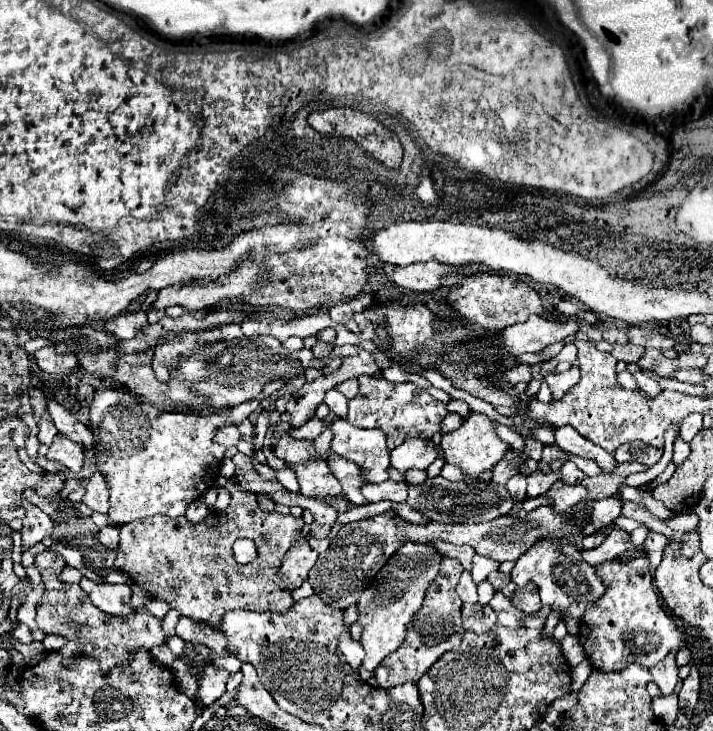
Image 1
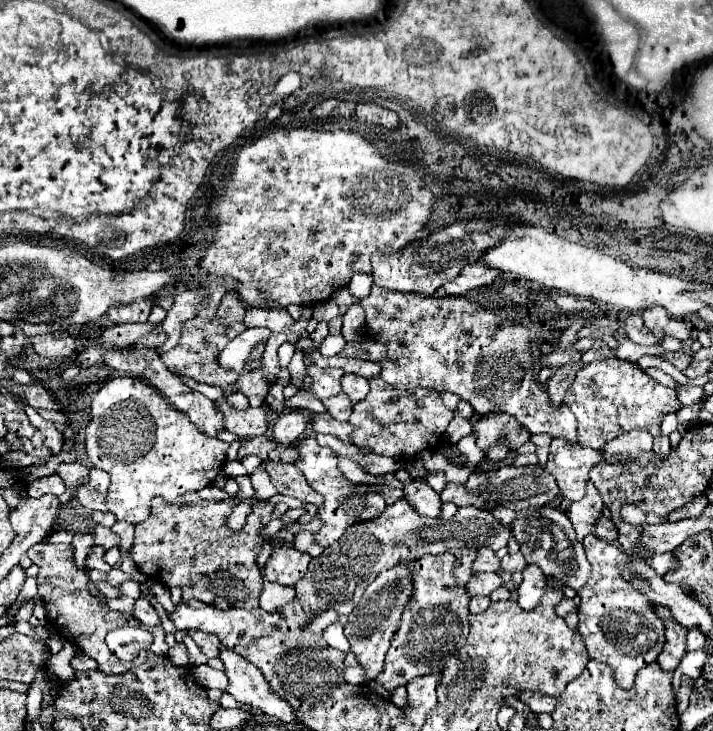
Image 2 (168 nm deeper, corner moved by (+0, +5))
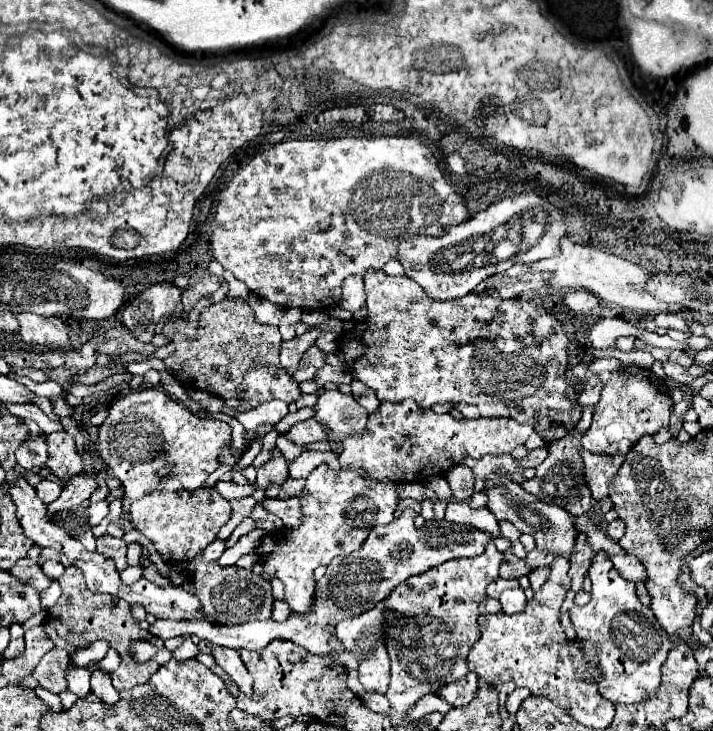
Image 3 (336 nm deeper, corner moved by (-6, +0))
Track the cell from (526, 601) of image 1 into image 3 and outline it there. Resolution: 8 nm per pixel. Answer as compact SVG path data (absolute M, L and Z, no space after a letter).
M542 567L542 569L534 569L534 573L528 575L530 579L530 585L534 591L538 591L546 581L548 581L548 575L550 575L550 567Z

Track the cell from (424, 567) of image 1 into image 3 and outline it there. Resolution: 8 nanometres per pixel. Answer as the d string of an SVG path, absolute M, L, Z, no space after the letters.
M382 601L378 607L354 617L354 619L344 619L336 625L336 637L342 641L342 645L354 655L358 657L358 675L360 675L360 683L364 685L364 689L368 693L386 693L388 683L390 683L390 659L384 647L384 605L386 601Z

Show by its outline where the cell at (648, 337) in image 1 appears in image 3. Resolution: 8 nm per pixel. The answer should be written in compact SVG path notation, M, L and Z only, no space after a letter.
M658 313L654 317L656 325L662 327L662 329L676 329L676 331L684 331L684 333L690 333L686 321L680 317L680 315L674 315L674 313Z

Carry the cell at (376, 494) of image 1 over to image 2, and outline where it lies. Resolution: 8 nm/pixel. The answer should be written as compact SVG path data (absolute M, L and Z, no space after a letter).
M414 480L404 484L404 498L408 500L410 506L414 506L414 510L420 516L428 516L428 518L436 518L440 514L440 498L438 494L422 480Z

